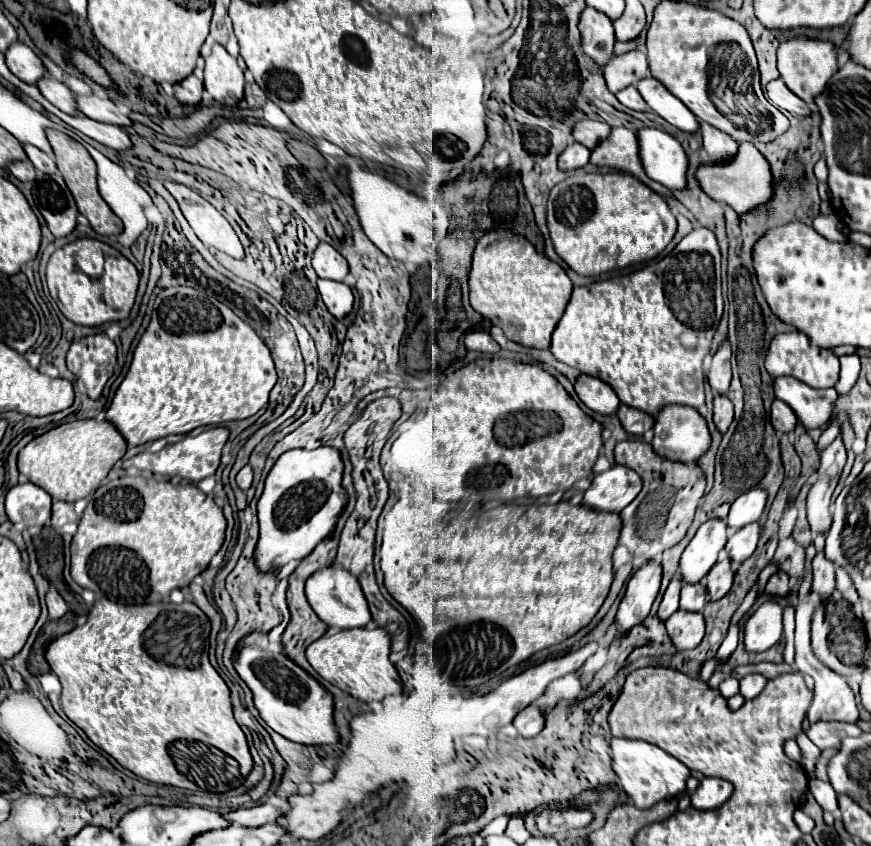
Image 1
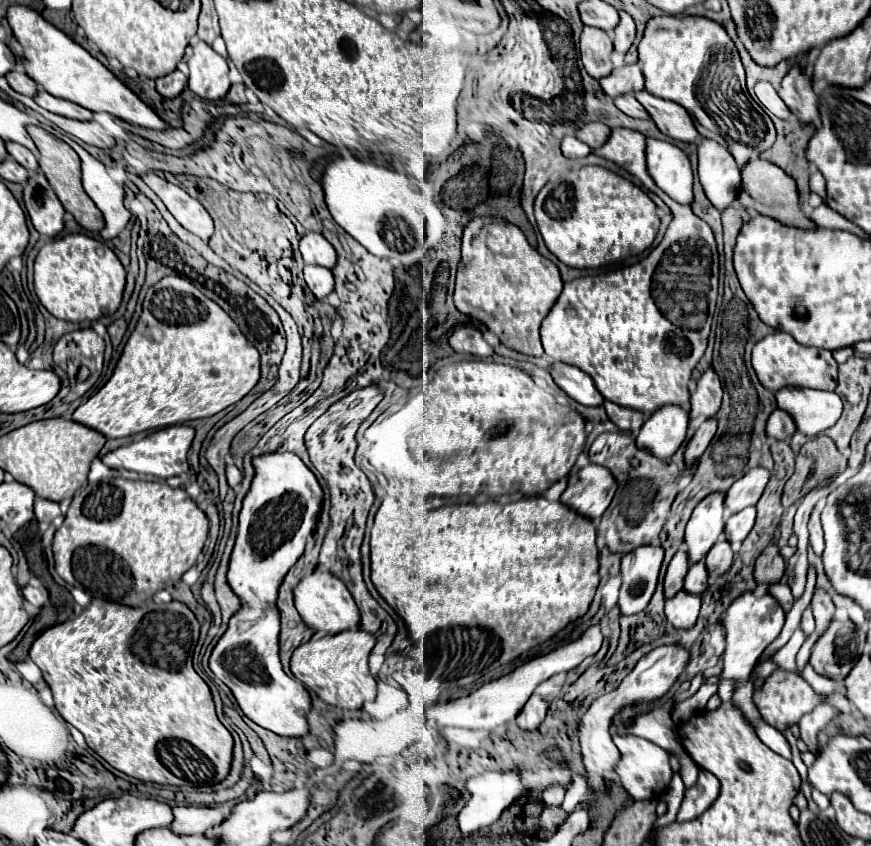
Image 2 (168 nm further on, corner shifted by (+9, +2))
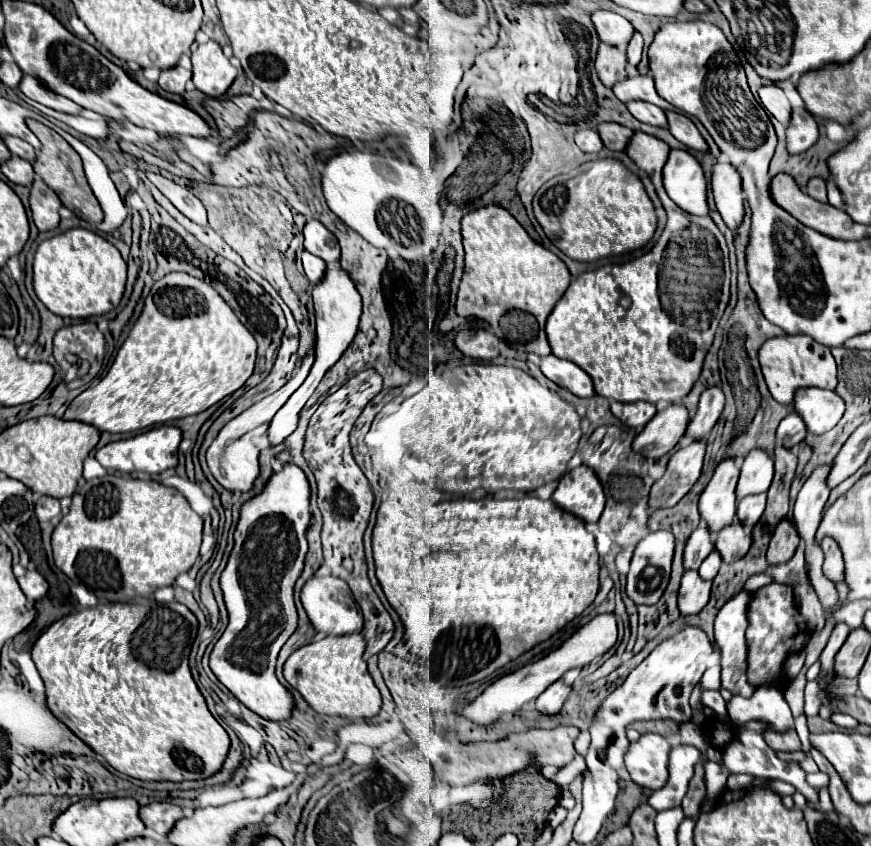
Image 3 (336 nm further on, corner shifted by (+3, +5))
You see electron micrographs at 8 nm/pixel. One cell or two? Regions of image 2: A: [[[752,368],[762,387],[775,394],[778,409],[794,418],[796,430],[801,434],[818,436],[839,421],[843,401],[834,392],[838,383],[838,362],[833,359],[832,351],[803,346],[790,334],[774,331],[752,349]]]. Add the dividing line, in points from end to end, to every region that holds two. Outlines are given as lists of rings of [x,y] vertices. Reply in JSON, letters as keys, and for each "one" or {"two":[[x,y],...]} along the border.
{"A":{"two":[[833,391],[785,385],[774,393]]}}

